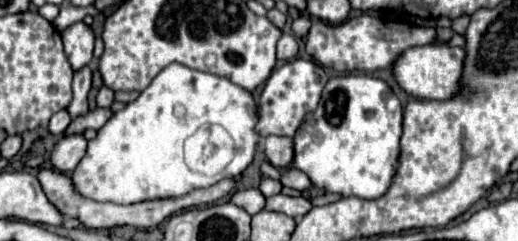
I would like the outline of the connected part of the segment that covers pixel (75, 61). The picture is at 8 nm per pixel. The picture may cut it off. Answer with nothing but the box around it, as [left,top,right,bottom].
[62,21,94,69]

